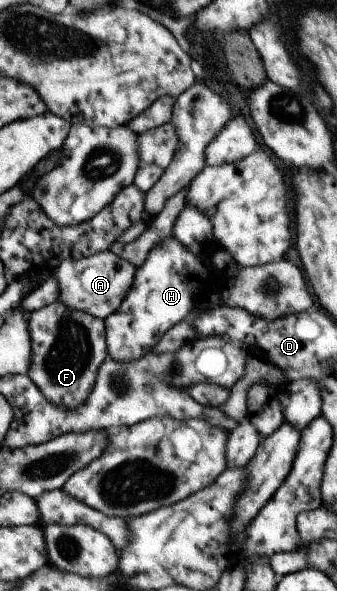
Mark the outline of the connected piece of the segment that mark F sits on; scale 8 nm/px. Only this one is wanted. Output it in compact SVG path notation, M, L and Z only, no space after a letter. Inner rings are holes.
M56 301L29 313L26 323L31 347L26 375L36 384L46 401L54 401L52 405L60 403L58 407L64 407L66 411L76 409L92 391L98 367L107 357L104 320L68 309Z

